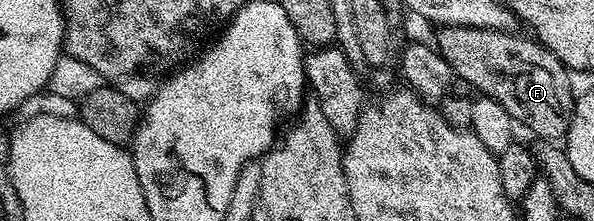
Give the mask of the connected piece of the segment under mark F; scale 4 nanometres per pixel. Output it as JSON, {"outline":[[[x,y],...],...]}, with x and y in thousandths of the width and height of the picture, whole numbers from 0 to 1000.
{"outline":[[[749,113],[731,145],[729,199],[768,353],[781,348],[796,398],[808,403],[811,434],[830,439],[867,552],[916,643],[934,647],[953,624],[971,421],[961,407],[963,335],[955,299],[916,204],[892,163],[874,167],[872,145],[845,149],[803,122]]]}

